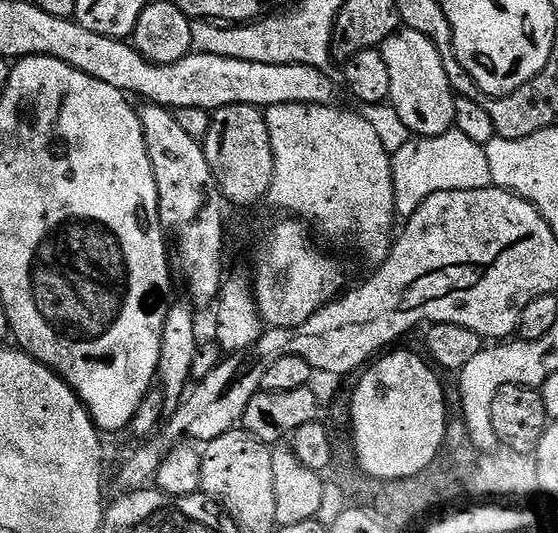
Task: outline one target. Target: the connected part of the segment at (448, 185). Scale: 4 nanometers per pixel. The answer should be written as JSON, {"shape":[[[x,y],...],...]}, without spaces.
{"shape":[[[456,127],[444,132],[437,137],[413,137],[409,142],[396,149],[390,156],[392,167],[392,181],[396,201],[396,214],[403,219],[408,219],[418,212],[425,204],[425,189],[429,182],[435,183],[436,187],[443,192],[443,195],[450,193],[462,193],[463,191],[490,189],[495,184],[494,172],[492,170],[493,145],[483,145],[469,138]]]}

